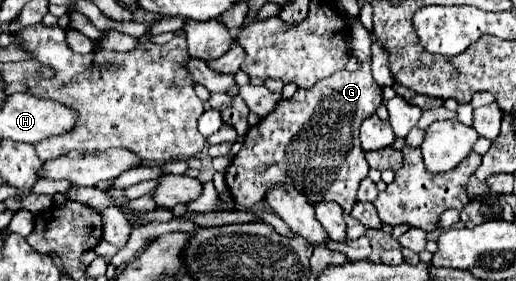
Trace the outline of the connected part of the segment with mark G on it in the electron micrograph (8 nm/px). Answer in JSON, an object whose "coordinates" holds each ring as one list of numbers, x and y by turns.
{"coordinates":[[363,62,357,72,337,72,313,88,297,90,293,98,283,100,275,112,247,130,243,148,233,156,233,162,225,172,225,182,235,204,249,210,263,200,267,188,287,184,297,192,303,192,309,202,337,202,349,220,359,182,369,172,359,140,359,126,365,118,375,114,381,102,381,86,377,96,371,62]]}

